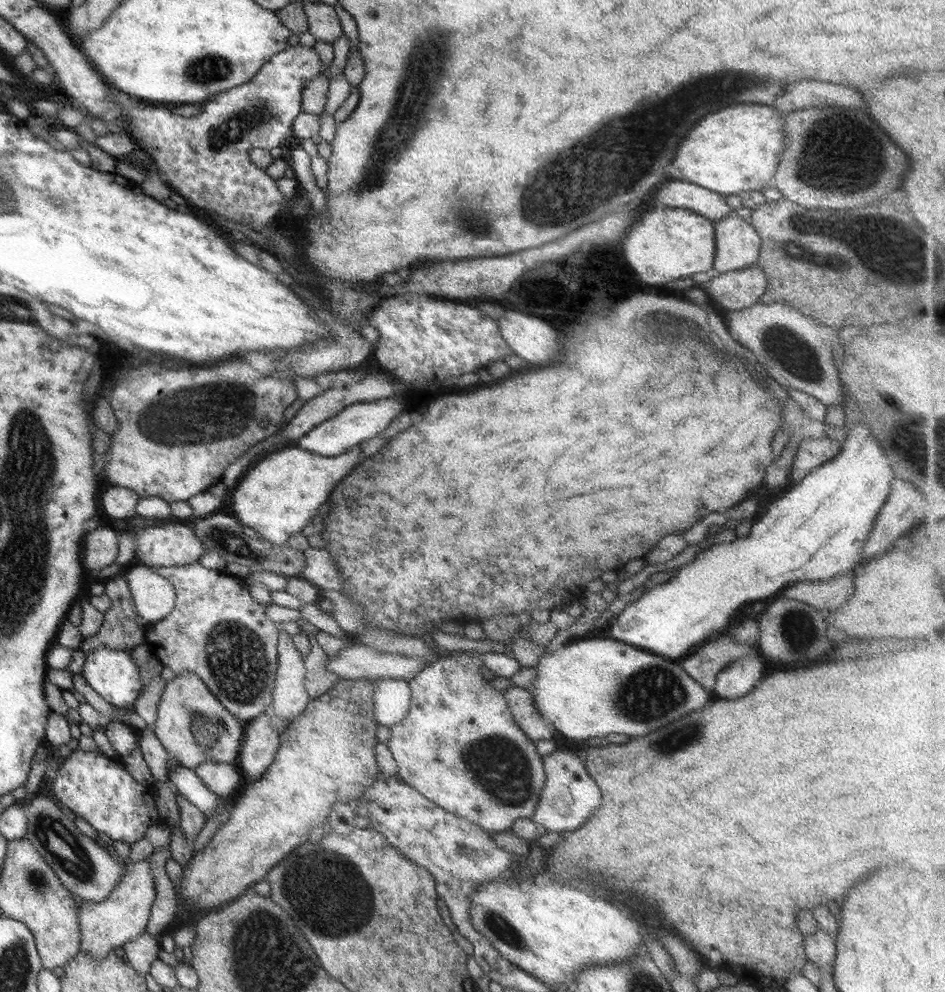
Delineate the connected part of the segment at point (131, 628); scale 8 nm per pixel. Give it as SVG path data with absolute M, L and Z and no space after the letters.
M127 568L122 570L119 574L116 574L116 576L110 578L110 581L106 583L105 593L110 597L112 606L110 607L110 610L104 614L104 622L96 631L96 634L89 637L83 637L79 649L85 655L88 655L91 650L100 648L101 646L131 652L135 647L146 644L145 632L150 623L136 613L137 610L134 606L128 583L126 582L126 574L128 574Z

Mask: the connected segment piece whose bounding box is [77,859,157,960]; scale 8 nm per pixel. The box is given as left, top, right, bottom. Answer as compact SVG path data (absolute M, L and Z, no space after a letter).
M147 859L136 861L127 866L123 877L119 878L117 885L113 887L106 900L102 902L83 902L78 908L78 922L80 922L80 950L86 951L92 958L106 958L106 955L115 947L123 947L129 941L136 939L145 933L151 909L157 897L157 886L151 871L151 862Z

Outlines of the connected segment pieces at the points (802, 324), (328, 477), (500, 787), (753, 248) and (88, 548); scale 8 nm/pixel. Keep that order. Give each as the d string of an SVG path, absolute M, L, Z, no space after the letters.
M784 301L768 304L758 302L722 316L726 316L724 320L732 336L753 352L780 387L795 388L811 394L827 407L842 404L842 387L834 366L832 344L837 337L843 336L843 330L814 322Z
M295 445L282 447L254 462L235 485L232 513L240 523L253 528L274 545L284 545L288 537L301 532L318 509L329 501L337 483L348 477L362 458L360 446L339 456L318 456Z
M462 651L437 657L433 662L421 670L416 676L409 681L411 688L411 703L406 718L398 726L390 727L390 738L386 746L393 754L398 765L398 774L401 776L401 782L408 786L414 787L424 798L434 801L434 804L443 808L446 812L451 812L476 826L479 826L484 832L498 833L508 830L514 821L521 818L531 818L539 803L542 787L545 785L546 775L543 767L543 758L536 751L535 742L525 736L524 731L520 730L515 722L511 708L506 704L503 691L492 687L489 680L486 680L480 674L480 668L483 664L481 660L473 655L473 651Z
M733 211L726 218L714 221L714 227L716 252L713 268L718 274L757 264L761 238L748 221Z
M108 527L92 529L82 543L82 566L87 571L101 570L116 563L119 557L119 535Z

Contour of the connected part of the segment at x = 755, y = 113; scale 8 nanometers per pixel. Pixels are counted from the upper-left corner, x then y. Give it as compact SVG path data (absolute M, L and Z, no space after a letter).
M738 104L726 110L720 110L716 114L710 114L702 120L702 124L698 124L688 134L686 142L680 145L674 166L684 180L725 197L748 192L748 190L764 190L771 184L785 149L785 144L782 142L785 138L783 115L774 107L755 104L742 104L742 106Z

